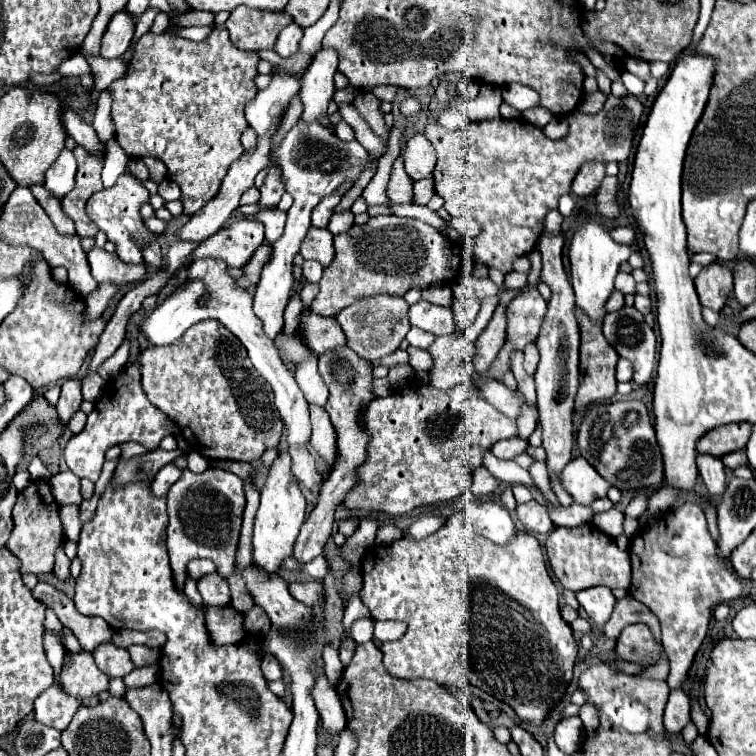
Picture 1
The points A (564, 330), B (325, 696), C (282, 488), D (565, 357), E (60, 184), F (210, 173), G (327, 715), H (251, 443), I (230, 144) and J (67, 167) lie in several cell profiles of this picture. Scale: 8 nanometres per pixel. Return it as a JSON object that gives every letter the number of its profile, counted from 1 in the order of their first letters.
{"A":1,"B":2,"C":3,"D":1,"E":4,"F":5,"G":2,"H":6,"I":5,"J":4}

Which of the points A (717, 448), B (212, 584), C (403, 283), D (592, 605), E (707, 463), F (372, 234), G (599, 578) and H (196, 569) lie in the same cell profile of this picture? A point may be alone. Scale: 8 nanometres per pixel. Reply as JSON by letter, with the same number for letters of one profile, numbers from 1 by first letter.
{"A":1,"B":2,"C":3,"D":4,"E":5,"F":3,"G":6,"H":7}

